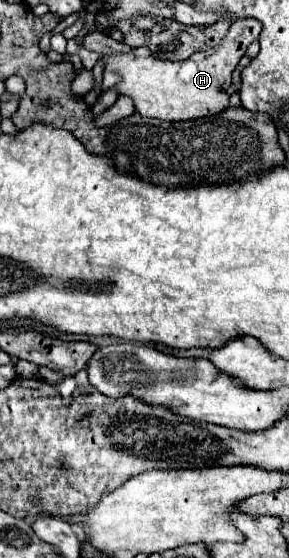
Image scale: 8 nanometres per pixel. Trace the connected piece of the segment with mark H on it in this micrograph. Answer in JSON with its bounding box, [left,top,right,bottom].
[101,18,259,122]

